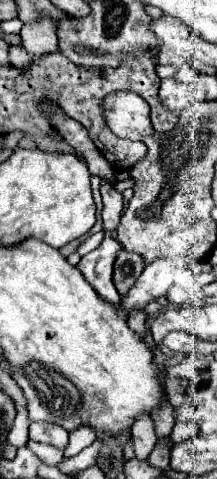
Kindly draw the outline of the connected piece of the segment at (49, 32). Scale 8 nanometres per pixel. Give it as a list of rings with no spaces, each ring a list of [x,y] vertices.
[[[42,16],[38,24],[24,26],[20,30],[22,46],[30,54],[30,58],[38,58],[50,52],[58,50],[58,38],[56,38],[56,26],[48,16]]]

